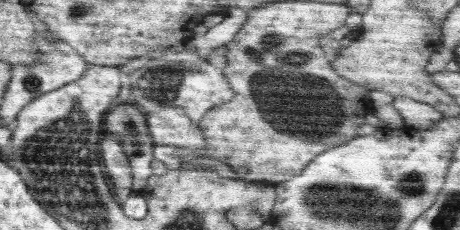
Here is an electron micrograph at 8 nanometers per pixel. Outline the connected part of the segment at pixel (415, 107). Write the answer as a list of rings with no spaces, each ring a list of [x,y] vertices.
[[[394,95],[394,101],[391,105],[396,108],[396,111],[400,111],[400,117],[404,117],[405,127],[412,126],[424,130],[432,127],[434,123],[444,117],[442,111],[438,111],[432,103],[422,103],[407,97],[396,97]]]

